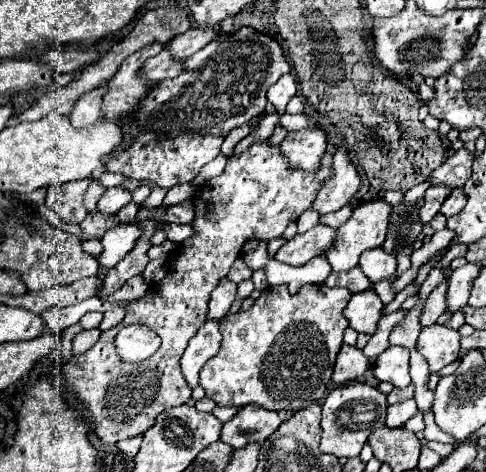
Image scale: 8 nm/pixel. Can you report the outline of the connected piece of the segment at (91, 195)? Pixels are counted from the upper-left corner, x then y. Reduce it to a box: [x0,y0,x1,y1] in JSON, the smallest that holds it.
[84,181,104,213]

